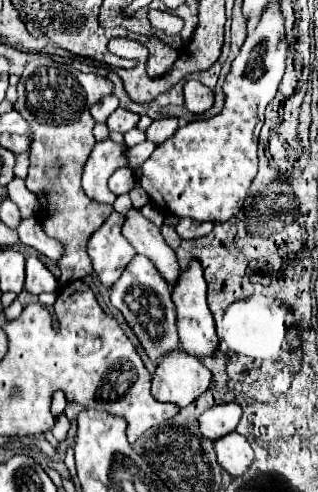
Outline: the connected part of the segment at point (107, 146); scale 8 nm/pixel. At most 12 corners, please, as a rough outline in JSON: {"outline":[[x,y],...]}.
{"outline":[[97,141],[83,167],[81,187],[97,203],[117,196],[108,181],[127,167],[123,143]]}

